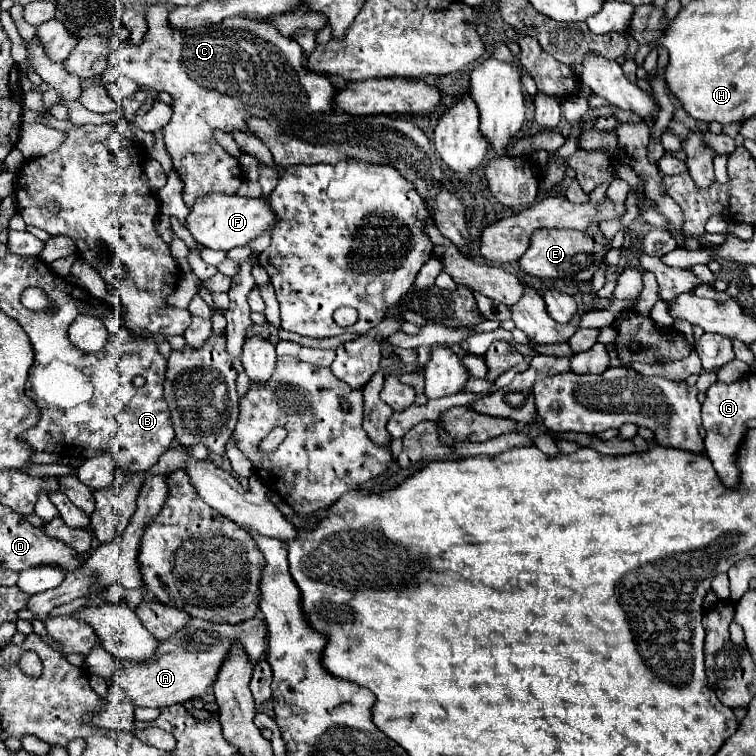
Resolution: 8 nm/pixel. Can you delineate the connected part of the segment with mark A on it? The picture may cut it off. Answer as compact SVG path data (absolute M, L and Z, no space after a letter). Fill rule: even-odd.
M255 616L239 624L213 624L209 620L191 618L187 626L179 630L179 634L173 634L173 638L159 642L153 658L147 658L145 662L119 662L119 668L111 678L109 696L105 698L103 708L99 712L93 712L89 722L99 730L129 732L135 730L133 710L137 706L165 708L203 696L217 678L217 672L231 644L237 640L249 654L249 660L255 664L267 648L267 626L263 618Z

